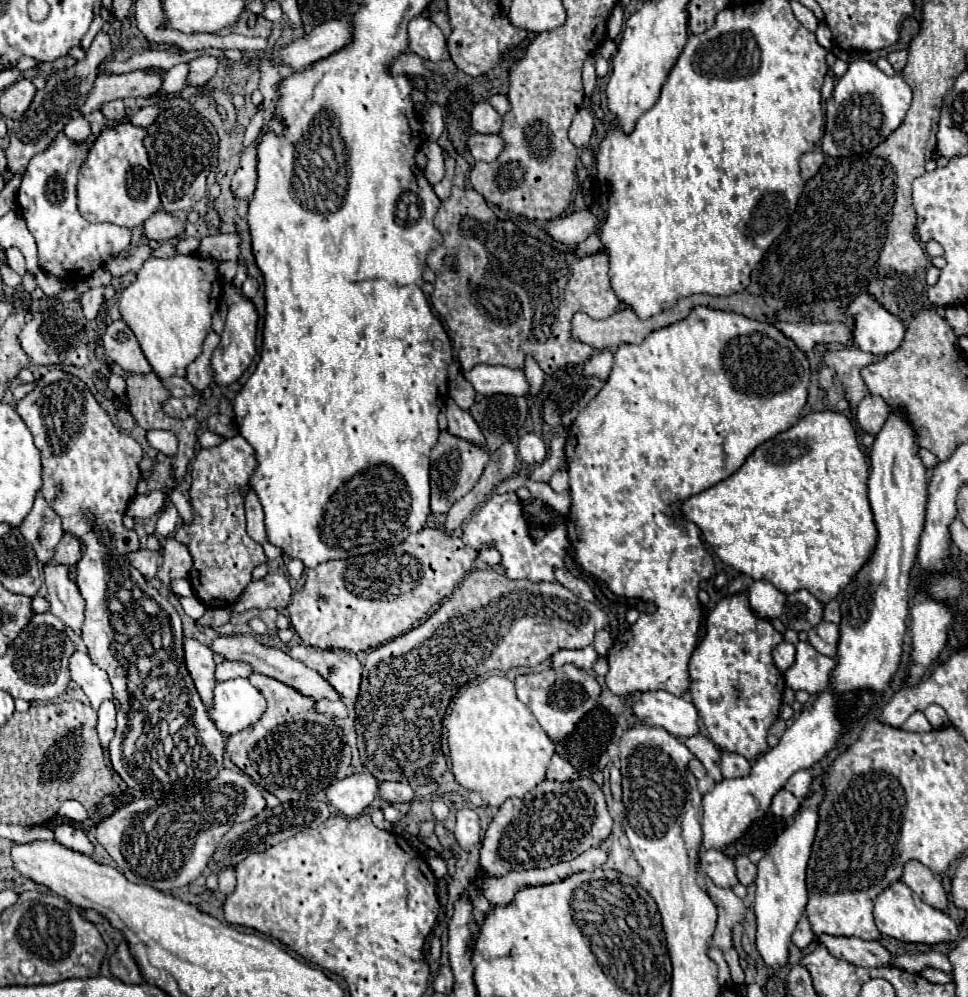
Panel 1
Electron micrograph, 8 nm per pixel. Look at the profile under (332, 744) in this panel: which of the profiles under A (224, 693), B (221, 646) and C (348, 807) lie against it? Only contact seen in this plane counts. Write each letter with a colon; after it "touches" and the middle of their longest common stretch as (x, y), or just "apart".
A: touches (261, 714)
B: touches (286, 684)
C: touches (339, 780)

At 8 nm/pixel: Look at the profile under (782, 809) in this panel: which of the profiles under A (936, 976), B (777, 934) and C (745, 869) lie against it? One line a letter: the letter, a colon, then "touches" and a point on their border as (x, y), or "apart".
A: apart
B: touches (797, 811)
C: apart

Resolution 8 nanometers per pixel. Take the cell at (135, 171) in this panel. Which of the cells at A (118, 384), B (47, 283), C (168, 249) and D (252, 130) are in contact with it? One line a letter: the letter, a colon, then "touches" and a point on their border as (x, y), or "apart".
A: apart
B: apart
C: apart
D: apart

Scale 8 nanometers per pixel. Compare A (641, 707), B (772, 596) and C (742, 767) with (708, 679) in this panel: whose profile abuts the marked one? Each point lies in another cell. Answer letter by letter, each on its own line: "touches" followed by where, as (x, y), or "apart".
A: touches (698, 714)
B: touches (752, 609)
C: touches (738, 754)

